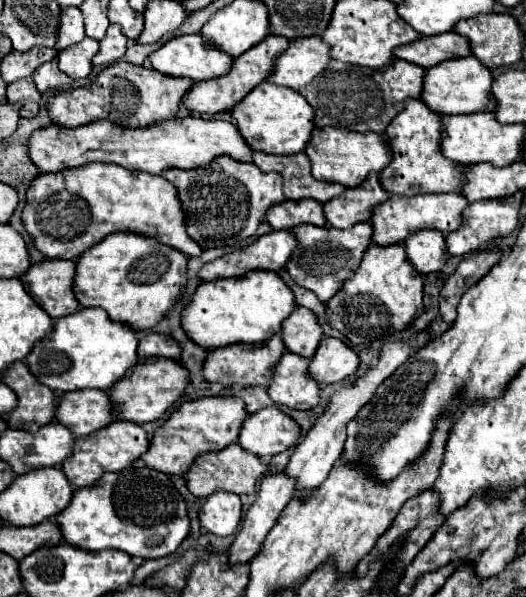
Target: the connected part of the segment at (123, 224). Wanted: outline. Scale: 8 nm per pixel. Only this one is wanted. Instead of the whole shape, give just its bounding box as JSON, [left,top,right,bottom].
[23,163,201,259]

